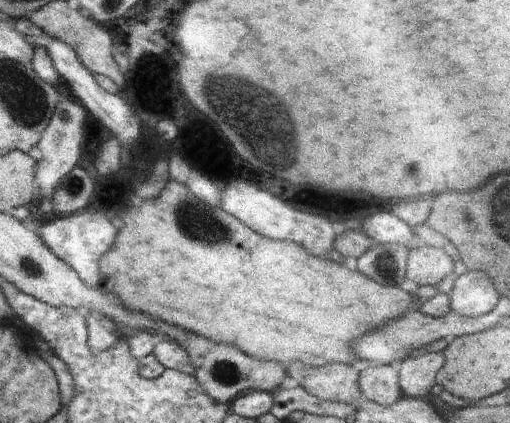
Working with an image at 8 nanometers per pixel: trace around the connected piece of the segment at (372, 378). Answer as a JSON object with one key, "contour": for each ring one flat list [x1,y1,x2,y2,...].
{"contour":[[395,364,381,366,371,372,361,372,358,384,365,400,380,405,395,404,403,397,399,384,398,368]]}

